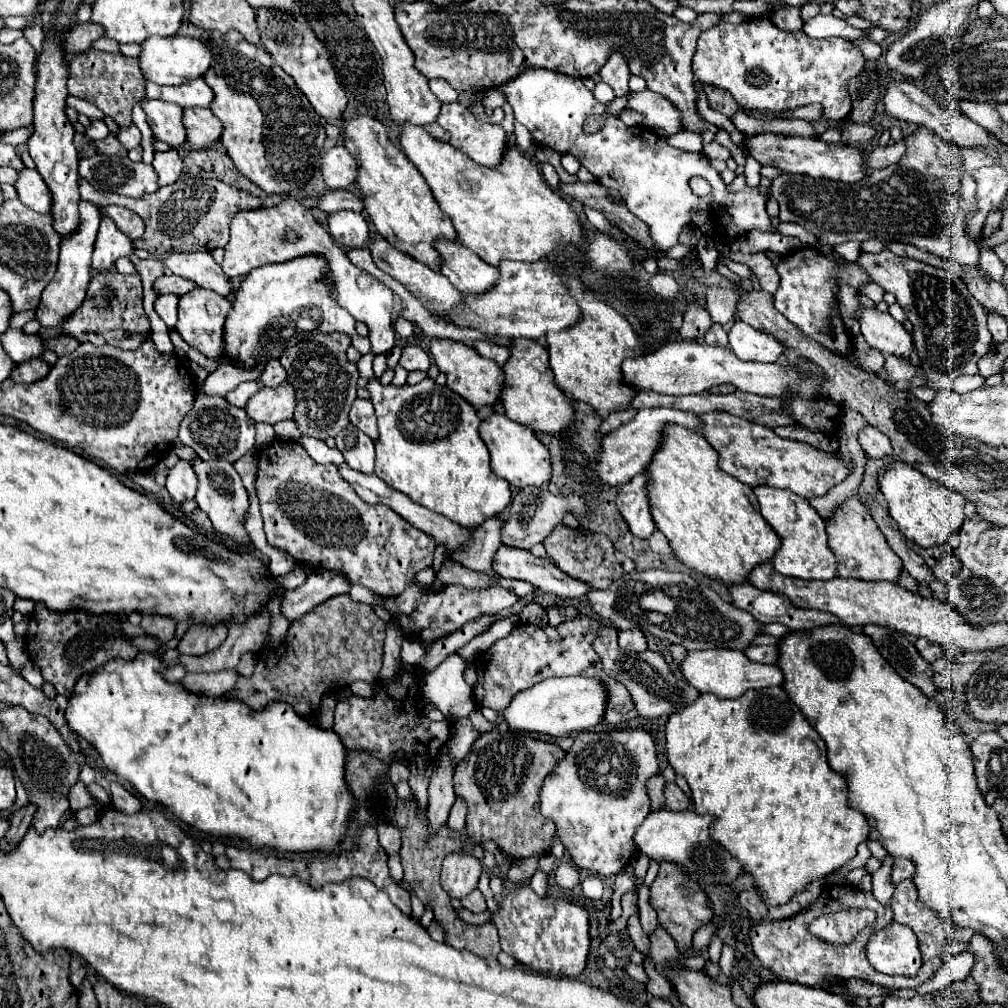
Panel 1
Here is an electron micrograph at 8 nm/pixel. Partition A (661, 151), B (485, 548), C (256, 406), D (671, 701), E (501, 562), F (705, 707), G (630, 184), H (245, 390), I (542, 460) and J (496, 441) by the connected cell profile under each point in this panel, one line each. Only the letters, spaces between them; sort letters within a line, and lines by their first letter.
A G
B
C
D
E
F
H
I J

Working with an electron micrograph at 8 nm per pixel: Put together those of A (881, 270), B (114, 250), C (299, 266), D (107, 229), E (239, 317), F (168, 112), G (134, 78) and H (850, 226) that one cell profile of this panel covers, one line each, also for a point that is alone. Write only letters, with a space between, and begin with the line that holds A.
A
B D
C E
F
G
H

